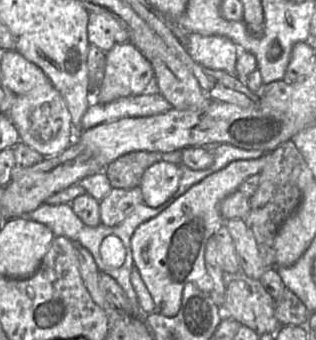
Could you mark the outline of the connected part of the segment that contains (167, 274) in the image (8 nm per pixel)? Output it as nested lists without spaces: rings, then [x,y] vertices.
[[[265,153],[257,159],[230,162],[190,187],[160,214],[136,228],[131,238],[133,263],[155,303],[155,313],[165,317],[177,315],[183,288],[188,283],[193,283],[206,294],[212,291],[213,281],[207,273],[204,254],[208,239],[225,224],[220,204],[238,190],[246,178],[260,174],[267,159],[268,153]]]

